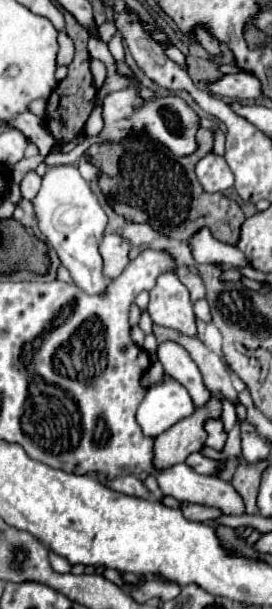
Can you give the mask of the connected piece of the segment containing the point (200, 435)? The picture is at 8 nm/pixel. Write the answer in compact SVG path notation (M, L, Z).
M211 395L211 401L207 401L203 409L197 407L191 417L177 421L155 439L155 465L161 469L171 467L175 463L183 463L191 453L201 451L207 439L203 425L211 417L221 417L221 401L217 395Z

